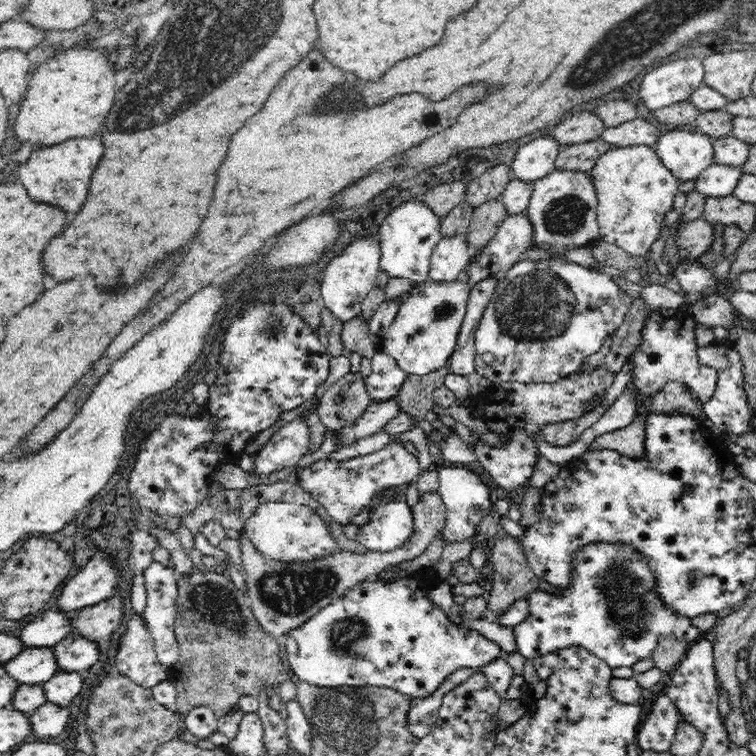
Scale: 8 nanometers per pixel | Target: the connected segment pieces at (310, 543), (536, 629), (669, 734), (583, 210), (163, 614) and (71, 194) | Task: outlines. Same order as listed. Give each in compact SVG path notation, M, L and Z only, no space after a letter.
M265 502L246 518L245 533L264 556L286 560L306 560L328 554L337 546L330 529L308 506L292 502Z
M608 543L591 544L577 552L576 561L573 582L561 597L540 591L529 594L531 615L515 627L519 653L527 659L534 659L544 652L558 651L560 648L576 644L592 651L610 669L632 668L640 660L652 656L657 644L656 638L660 634L675 634L689 643L705 636L691 625L690 620L674 618L670 611L666 611L666 607L662 607L658 599L654 599L654 595L650 595L650 575L647 574L642 562L631 558L627 548Z
M665 694L660 695L654 704L654 710L646 716L645 723L642 723L639 730L638 743L642 750L658 753L669 751L676 732L676 724L680 720L674 704Z
M554 168L538 180L535 180L530 200L528 216L534 225L537 244L549 244L555 248L591 244L598 240L596 221L597 195L591 175L578 168Z
M152 561L152 563L143 570L145 588L147 592L147 602L144 608L143 616L147 626L155 640L155 653L158 662L163 667L170 668L175 665L179 659L179 646L174 636L174 626L177 617L177 598L178 581L175 569L168 568L162 563Z
M98 138L65 140L64 142L40 149L33 149L29 158L20 166L20 184L28 190L30 200L60 208L66 214L76 214L86 200L90 174L102 158L102 142Z

